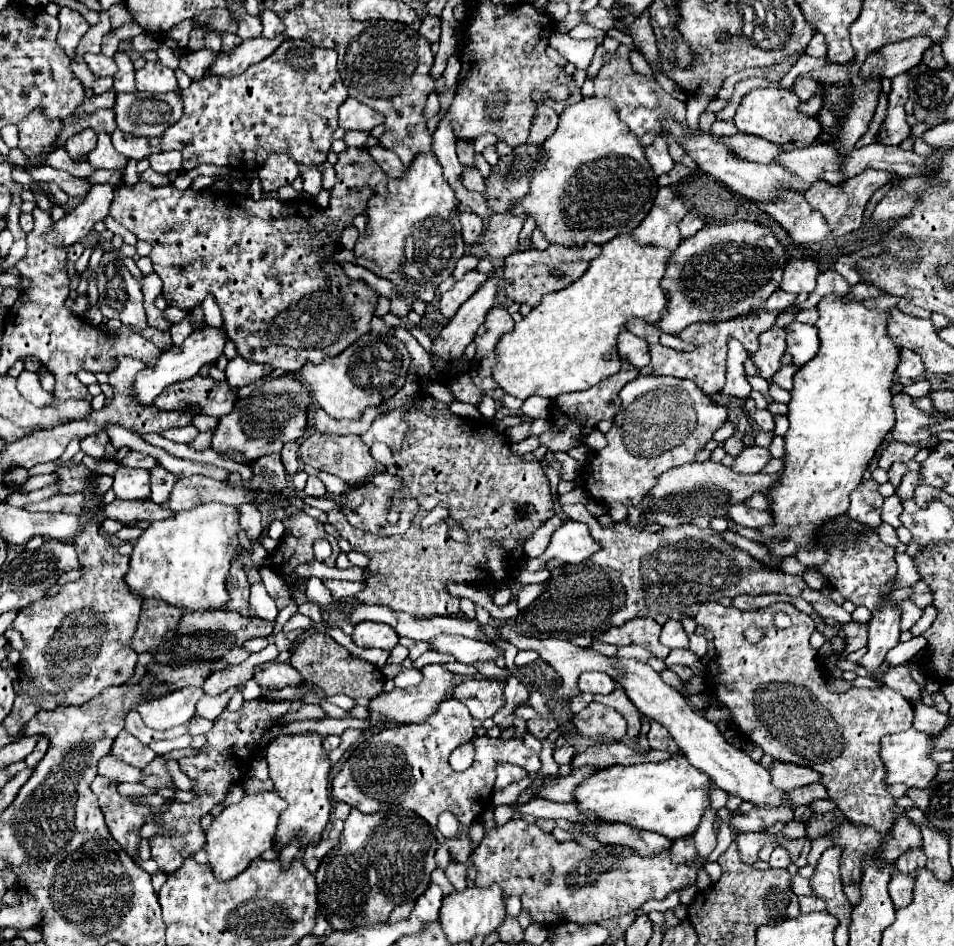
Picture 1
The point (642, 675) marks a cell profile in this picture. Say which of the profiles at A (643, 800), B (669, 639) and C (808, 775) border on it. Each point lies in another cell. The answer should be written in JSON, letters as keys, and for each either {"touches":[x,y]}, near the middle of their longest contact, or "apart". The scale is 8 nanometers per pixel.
{"A":{"touches":[695,766]},"B":"apart","C":{"touches":[773,784]}}

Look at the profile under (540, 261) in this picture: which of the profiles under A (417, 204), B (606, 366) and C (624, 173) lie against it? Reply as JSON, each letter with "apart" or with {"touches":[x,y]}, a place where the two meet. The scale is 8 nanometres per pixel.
{"A":"apart","B":{"touches":[570,283]},"C":{"touches":[575,246]}}

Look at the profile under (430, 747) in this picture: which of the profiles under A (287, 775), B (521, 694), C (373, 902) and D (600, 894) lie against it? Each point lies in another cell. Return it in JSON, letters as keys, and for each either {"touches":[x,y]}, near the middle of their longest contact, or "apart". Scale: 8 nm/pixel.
{"A":{"touches":[330,790]},"B":{"touches":[504,698]},"C":{"touches":[407,809]},"D":{"touches":[485,811]}}

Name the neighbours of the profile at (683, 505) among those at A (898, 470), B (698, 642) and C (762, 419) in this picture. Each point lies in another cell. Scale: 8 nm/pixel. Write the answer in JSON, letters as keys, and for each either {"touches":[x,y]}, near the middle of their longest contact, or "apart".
{"A":"apart","B":"apart","C":"apart"}

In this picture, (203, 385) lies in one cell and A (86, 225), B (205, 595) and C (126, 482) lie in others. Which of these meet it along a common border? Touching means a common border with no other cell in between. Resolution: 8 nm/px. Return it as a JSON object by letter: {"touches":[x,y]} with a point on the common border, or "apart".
{"A":"apart","B":"apart","C":"apart"}

